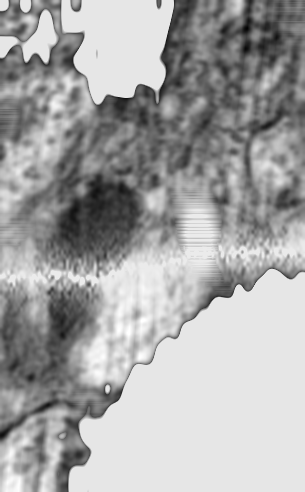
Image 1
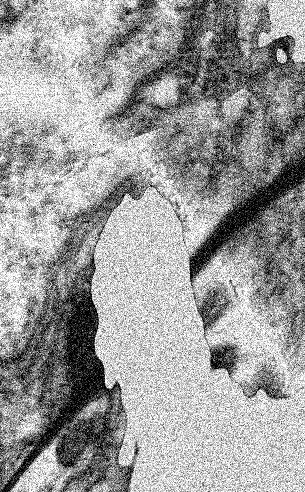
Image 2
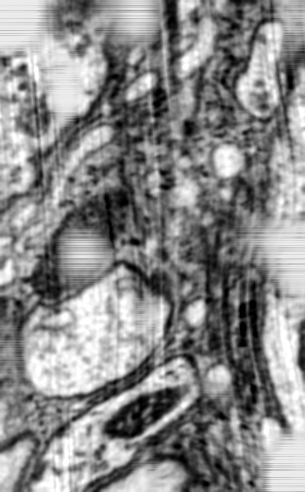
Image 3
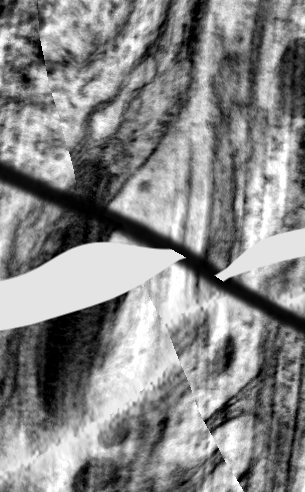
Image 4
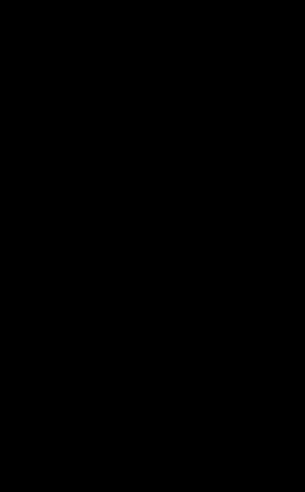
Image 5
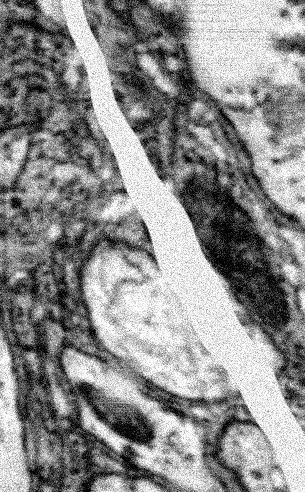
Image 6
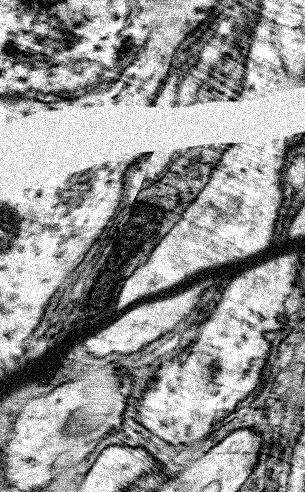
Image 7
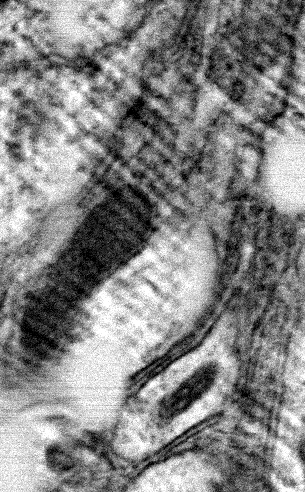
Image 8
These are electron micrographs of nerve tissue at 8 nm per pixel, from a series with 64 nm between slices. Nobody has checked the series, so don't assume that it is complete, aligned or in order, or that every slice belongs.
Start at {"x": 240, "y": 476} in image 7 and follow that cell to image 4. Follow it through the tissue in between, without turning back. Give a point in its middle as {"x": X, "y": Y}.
{"x": 243, "y": 438}

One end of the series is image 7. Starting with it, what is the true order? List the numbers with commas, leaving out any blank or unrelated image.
7, 4, 2, 8, 1, 6, 3

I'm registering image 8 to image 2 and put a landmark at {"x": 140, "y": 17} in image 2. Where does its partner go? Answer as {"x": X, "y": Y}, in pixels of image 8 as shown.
{"x": 150, "y": 10}

